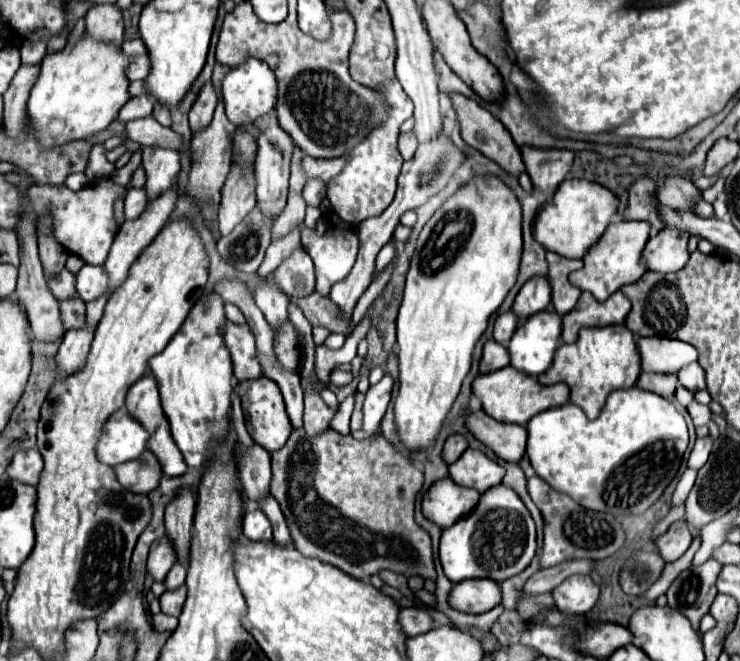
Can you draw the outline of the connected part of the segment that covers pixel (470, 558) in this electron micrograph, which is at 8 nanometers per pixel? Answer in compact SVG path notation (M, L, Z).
M499 484L481 494L479 504L469 516L443 530L439 544L439 560L445 576L457 584L467 578L489 578L501 584L503 580L523 572L535 556L535 522L515 494L515 490Z

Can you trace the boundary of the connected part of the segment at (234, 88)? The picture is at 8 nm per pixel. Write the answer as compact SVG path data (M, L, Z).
M247 60L245 64L233 68L223 80L223 102L227 118L237 124L253 124L259 116L269 114L277 102L277 80L271 68L259 60Z

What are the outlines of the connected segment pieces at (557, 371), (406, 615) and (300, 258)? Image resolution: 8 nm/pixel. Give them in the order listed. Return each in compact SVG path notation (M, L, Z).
M623 324L605 328L581 328L573 344L561 344L555 352L551 368L543 372L537 380L541 384L565 382L571 390L571 402L577 404L587 418L595 420L607 400L607 394L619 388L635 386L641 374L641 362L637 354L637 342Z
M403 608L399 624L407 636L419 636L433 628L433 618L423 608Z
M297 248L275 270L275 280L289 298L305 298L315 292L315 270L309 254Z

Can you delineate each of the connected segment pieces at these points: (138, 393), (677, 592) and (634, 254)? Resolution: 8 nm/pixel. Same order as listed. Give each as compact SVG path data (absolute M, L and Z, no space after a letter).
M143 376L139 378L127 392L127 398L125 398L125 408L129 412L131 418L135 418L147 432L149 432L149 440L147 440L147 450L151 450L161 468L163 468L163 474L167 476L181 476L187 472L187 464L177 448L177 444L173 442L171 438L171 432L169 432L169 422L163 414L163 408L161 408L161 398L159 398L159 390L157 390L157 382L153 376Z
M709 558L701 566L691 566L683 570L667 590L669 606L685 614L697 634L701 634L699 622L709 612L709 606L717 594L715 580L721 568L723 566L717 560Z
M617 222L609 224L609 228L603 232L603 238L583 256L585 266L577 272L571 272L569 280L579 290L591 292L599 302L607 300L613 292L617 292L625 284L633 284L639 280L639 276L645 274L645 268L641 264L641 252L649 240L649 224L647 222Z

